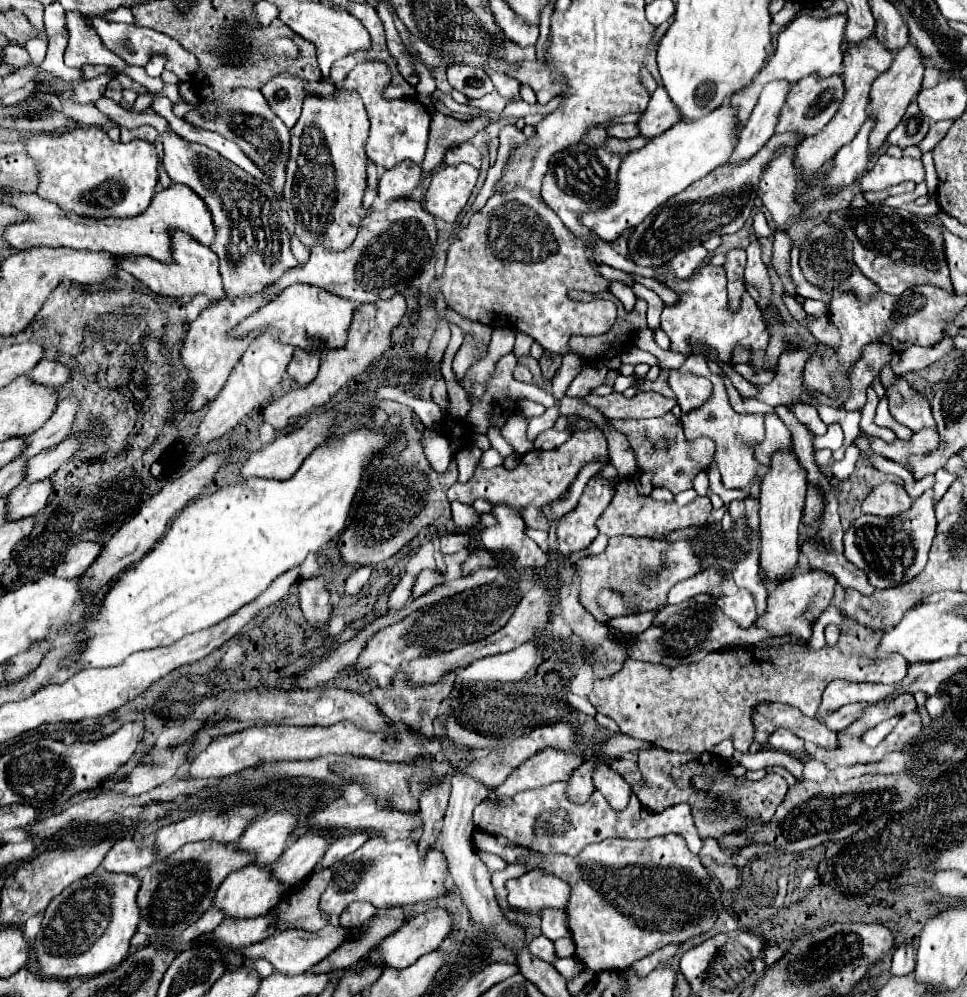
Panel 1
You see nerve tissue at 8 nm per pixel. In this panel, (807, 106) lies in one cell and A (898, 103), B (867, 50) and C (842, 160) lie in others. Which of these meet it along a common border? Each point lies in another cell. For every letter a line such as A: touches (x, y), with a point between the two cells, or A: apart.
A: apart
B: touches (835, 112)
C: apart

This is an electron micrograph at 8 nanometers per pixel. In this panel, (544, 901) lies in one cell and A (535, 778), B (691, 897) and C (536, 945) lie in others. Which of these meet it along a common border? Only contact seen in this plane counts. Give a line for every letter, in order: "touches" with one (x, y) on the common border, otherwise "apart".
A: apart
B: touches (558, 878)
C: apart

